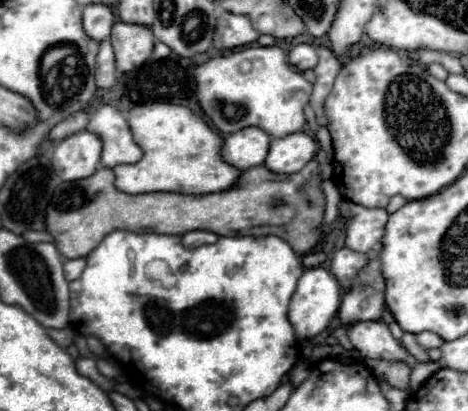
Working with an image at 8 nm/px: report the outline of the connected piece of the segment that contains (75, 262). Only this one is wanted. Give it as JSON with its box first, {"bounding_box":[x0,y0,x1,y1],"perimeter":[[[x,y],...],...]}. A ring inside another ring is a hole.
{"bounding_box":[65,257,85,281],"perimeter":[[[79,257],[79,259],[67,259],[65,261],[65,277],[71,281],[71,279],[77,279],[85,267],[85,259]]]}

